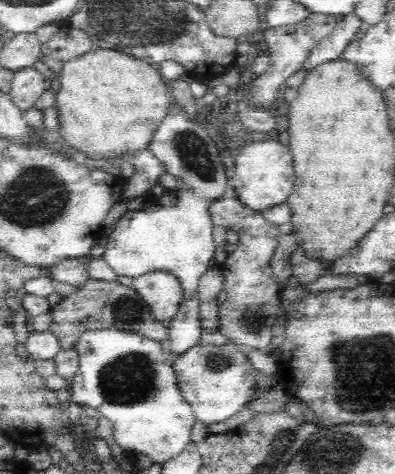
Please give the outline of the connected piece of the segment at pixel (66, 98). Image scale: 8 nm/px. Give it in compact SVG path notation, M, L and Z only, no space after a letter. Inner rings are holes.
M93 49L66 63L59 76L61 84L55 106L59 120L57 131L71 149L85 153L91 159L115 162L147 150L172 103L168 83L162 80L155 66L113 50Z

